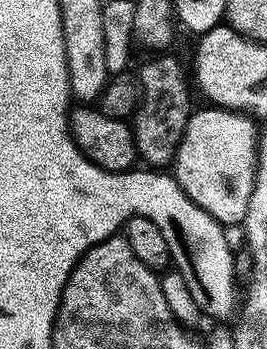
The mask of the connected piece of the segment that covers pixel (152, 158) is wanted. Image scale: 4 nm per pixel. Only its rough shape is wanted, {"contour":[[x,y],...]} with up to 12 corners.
{"contour":[[158,53],[139,73],[131,122],[140,161],[176,163],[195,113],[180,60]]}

